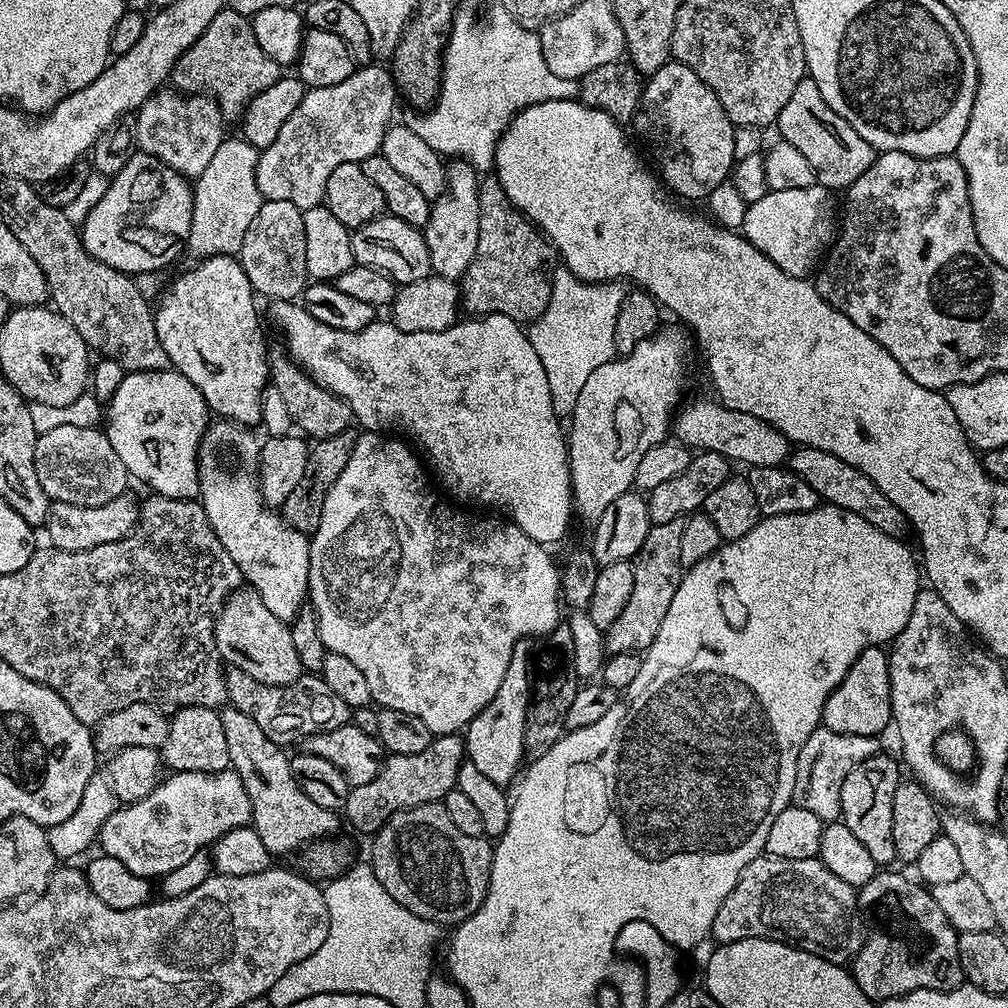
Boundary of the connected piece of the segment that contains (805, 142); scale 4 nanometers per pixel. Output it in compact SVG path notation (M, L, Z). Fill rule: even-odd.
M811 78L794 86L794 94L790 94L790 102L782 106L782 114L775 127L780 128L779 139L792 144L794 150L800 151L806 162L814 166L816 183L829 190L847 190L851 184L858 182L858 178L862 178L862 174L866 174L866 170L870 170L878 155L877 149L872 148L870 142L866 142L866 138L862 138L862 134L846 122L846 118L834 114L834 110L826 106L822 90L818 90Z

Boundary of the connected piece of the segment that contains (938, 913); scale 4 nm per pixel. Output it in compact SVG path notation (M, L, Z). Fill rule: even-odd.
M880 870L877 871L874 878L870 878L870 882L866 882L856 893L856 901L860 904L860 911L869 921L870 919L876 923L876 933L869 935L863 946L858 950L858 954L850 962L850 971L854 979L858 982L858 986L862 986L862 994L866 994L874 1002L881 1000L889 1000L895 996L902 994L910 994L914 990L938 990L939 992L949 992L955 988L959 988L965 983L964 971L962 970L962 962L958 954L958 933L952 927L951 922L946 918L946 914L942 914L942 910L938 910L938 902L934 902L931 891L923 883L917 882L915 879L907 880L900 872L892 872L896 870Z

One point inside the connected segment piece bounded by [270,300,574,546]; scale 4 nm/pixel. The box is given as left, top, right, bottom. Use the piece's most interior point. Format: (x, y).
(475, 398)

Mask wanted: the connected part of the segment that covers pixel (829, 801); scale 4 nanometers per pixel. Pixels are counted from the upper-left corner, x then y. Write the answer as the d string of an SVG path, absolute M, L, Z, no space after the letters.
M823 726L815 728L810 738L806 738L806 746L802 746L798 754L792 804L802 810L810 810L819 820L839 821L842 810L842 782L846 782L846 774L850 774L854 766L862 766L866 758L877 755L881 751L880 742L875 736L834 734L834 730Z

